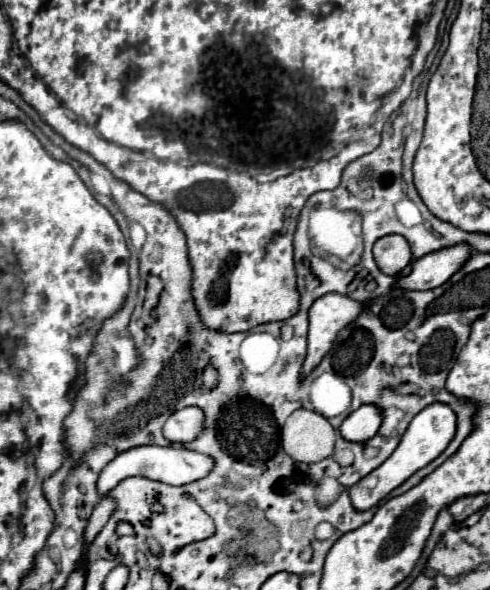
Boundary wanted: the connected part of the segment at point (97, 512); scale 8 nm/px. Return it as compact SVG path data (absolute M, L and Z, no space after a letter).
M106 495L106 497L100 499L100 503L96 505L92 517L88 519L88 527L86 527L86 541L92 541L92 539L100 533L100 529L108 523L110 515L114 513L114 509L116 509L116 501L114 501L110 495Z

